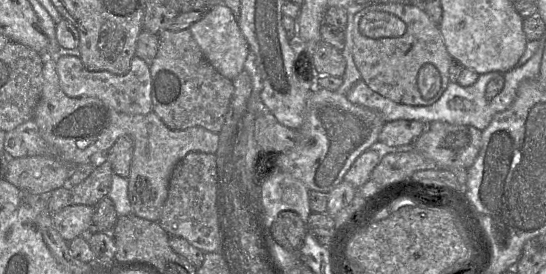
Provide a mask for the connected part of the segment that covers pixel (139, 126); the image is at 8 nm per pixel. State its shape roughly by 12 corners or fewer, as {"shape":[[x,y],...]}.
{"shape":[[44,57],[33,120],[70,165],[132,137],[133,214],[159,222],[173,169],[219,133],[71,98]]}

